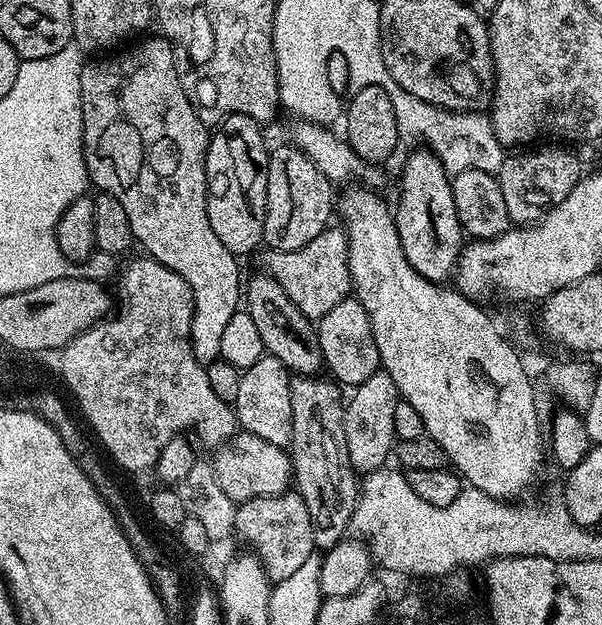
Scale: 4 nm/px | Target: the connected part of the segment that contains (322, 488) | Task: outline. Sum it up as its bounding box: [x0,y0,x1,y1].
[289,375,359,551]

